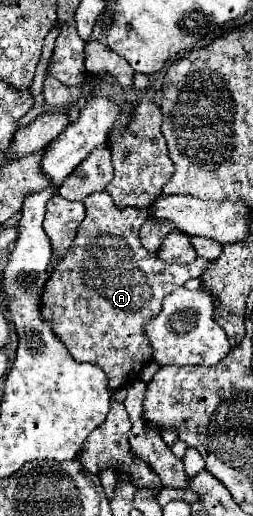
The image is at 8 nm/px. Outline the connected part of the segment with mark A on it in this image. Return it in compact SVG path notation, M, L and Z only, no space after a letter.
M106 191L92 193L84 199L86 217L80 223L72 247L54 265L44 291L44 317L52 323L56 335L64 341L76 361L90 361L100 365L108 375L108 387L118 391L134 383L140 371L152 361L154 349L146 335L146 325L160 313L162 301L168 293L182 287L188 279L200 277L208 269L208 259L198 257L194 263L166 263L158 257L160 251L142 247L138 231L148 217L146 209L116 207Z

